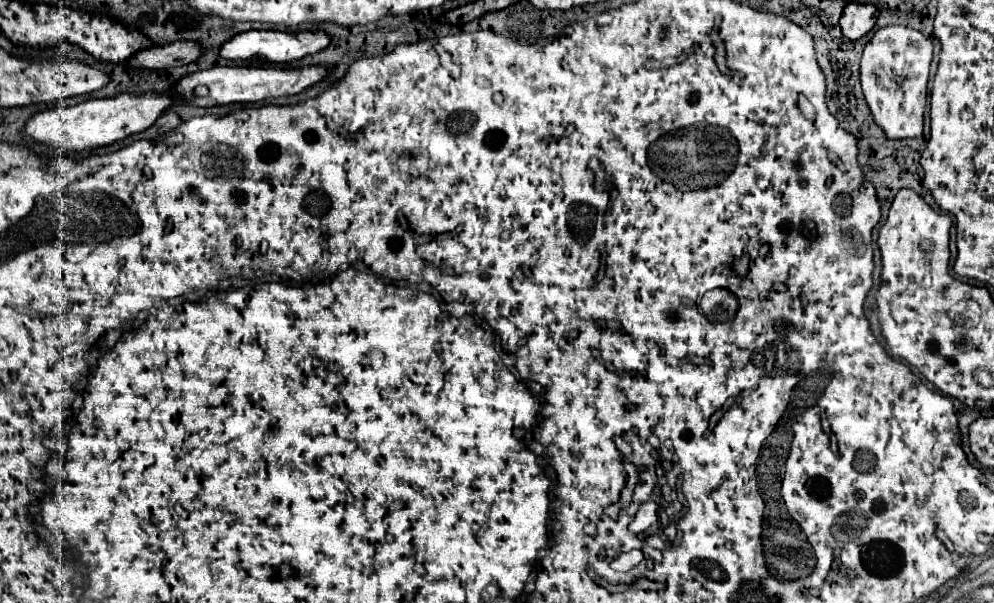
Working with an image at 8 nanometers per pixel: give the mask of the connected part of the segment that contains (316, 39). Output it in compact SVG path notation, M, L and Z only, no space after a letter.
M248 30L232 36L228 42L220 46L220 56L228 60L266 60L266 62L292 62L300 60L308 54L320 52L328 46L330 36L324 32L298 32L298 34L286 34L286 32L274 32L274 30Z

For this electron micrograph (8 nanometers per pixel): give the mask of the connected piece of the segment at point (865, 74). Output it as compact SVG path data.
M886 26L874 32L860 62L862 90L876 124L888 140L920 138L928 94L928 74L932 64L932 42L918 30L906 26Z

